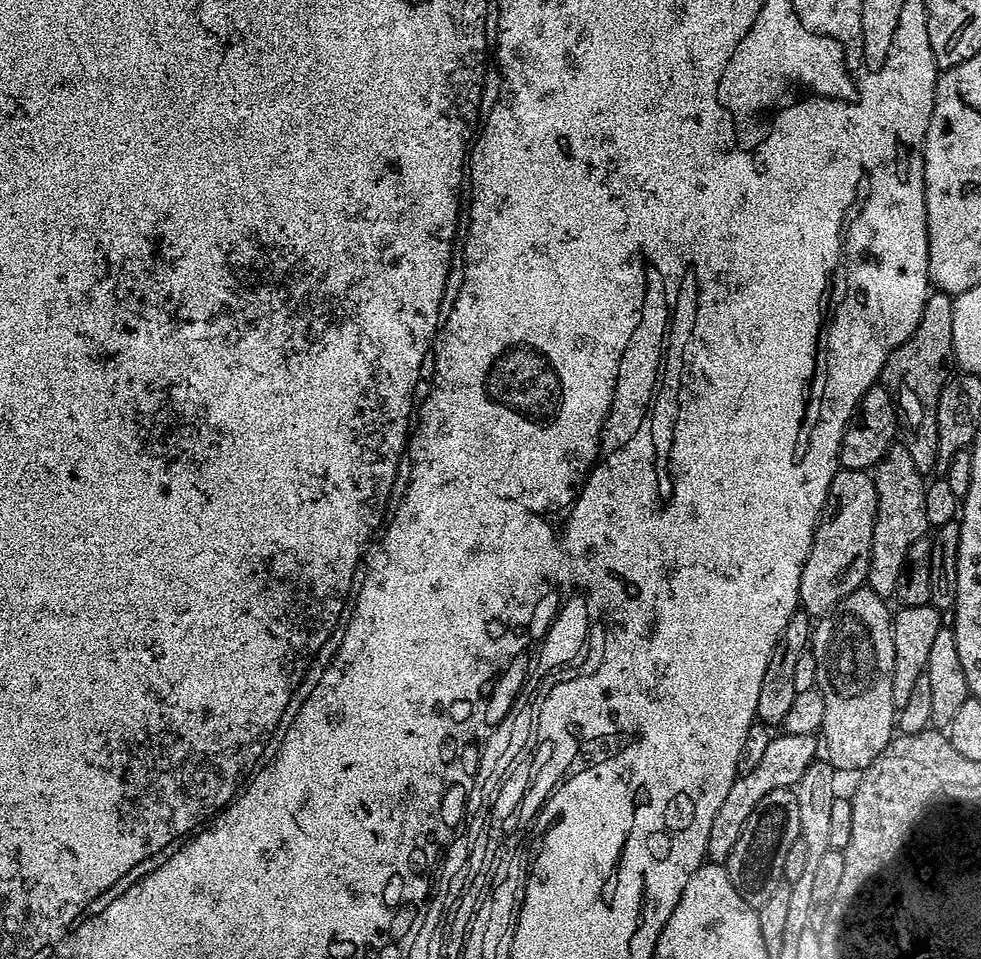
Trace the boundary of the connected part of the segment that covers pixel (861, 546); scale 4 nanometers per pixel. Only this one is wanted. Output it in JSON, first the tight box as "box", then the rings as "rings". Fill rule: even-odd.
{"box":[800,468,878,617],"rings":[[[840,468],[830,482],[828,497],[824,508],[820,511],[820,521],[816,524],[816,533],[810,546],[810,554],[802,566],[800,579],[800,608],[809,617],[827,616],[839,606],[850,593],[865,587],[870,566],[870,550],[874,542],[874,522],[878,510],[878,494],[876,481],[868,472],[859,472],[849,468]]]}

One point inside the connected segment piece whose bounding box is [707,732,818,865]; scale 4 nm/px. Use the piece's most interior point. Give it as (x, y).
(783, 763)

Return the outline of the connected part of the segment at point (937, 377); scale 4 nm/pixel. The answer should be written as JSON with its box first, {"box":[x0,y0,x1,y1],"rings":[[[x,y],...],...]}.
{"box":[880,290,954,474],"rings":[[[939,290],[929,295],[914,334],[910,334],[910,338],[906,338],[906,342],[902,342],[890,358],[886,358],[886,366],[880,375],[880,380],[896,403],[903,446],[910,450],[910,458],[921,474],[933,471],[938,459],[938,398],[942,394],[942,386],[950,379],[948,364],[950,368],[954,342],[952,301],[953,297]]]}

